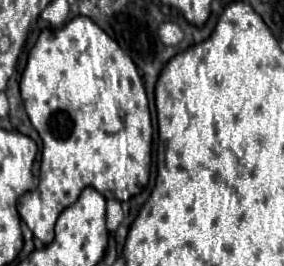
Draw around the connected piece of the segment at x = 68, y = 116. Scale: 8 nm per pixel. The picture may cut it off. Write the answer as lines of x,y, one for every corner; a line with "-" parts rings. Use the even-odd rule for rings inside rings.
73,17
63,27
41,31
21,75
21,97
31,125
41,135
43,155
37,189
19,197
17,211
43,245
51,243
59,213
73,205
85,187
95,187
105,199
127,201
147,185
153,127
143,81
131,57
89,17

